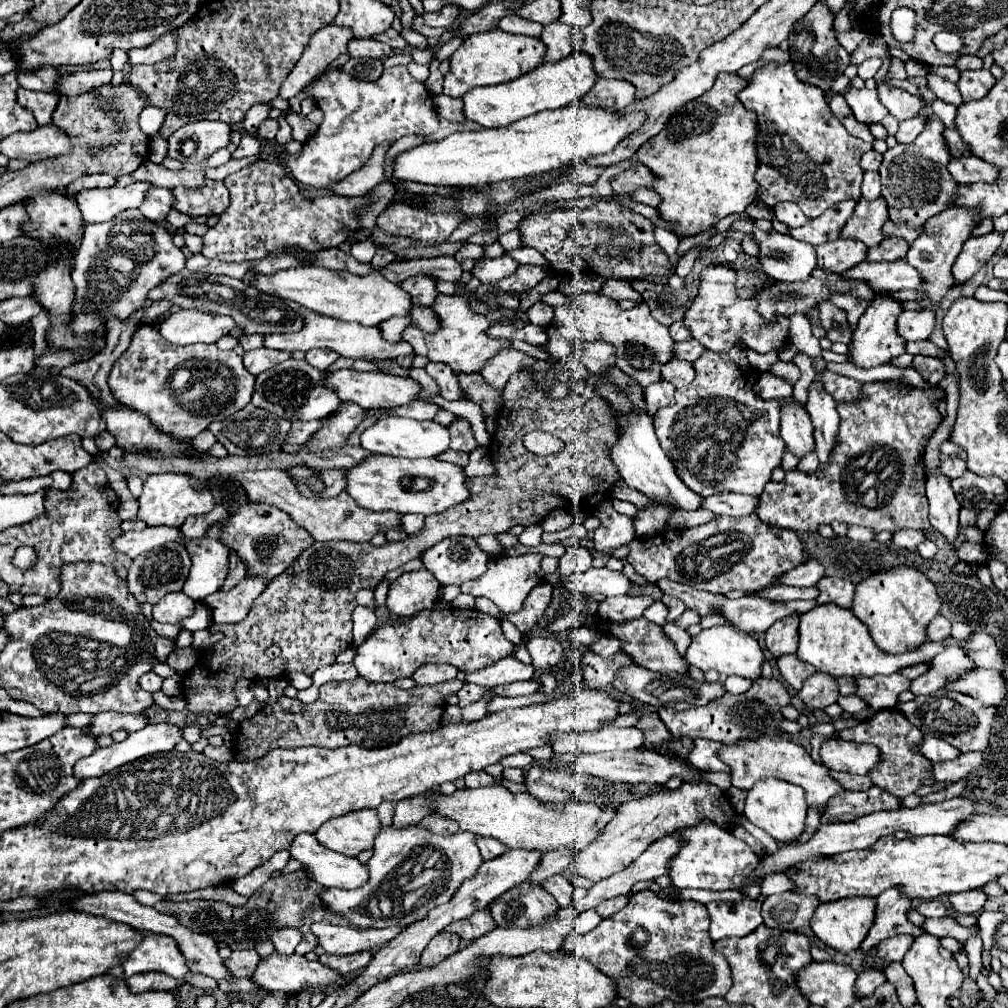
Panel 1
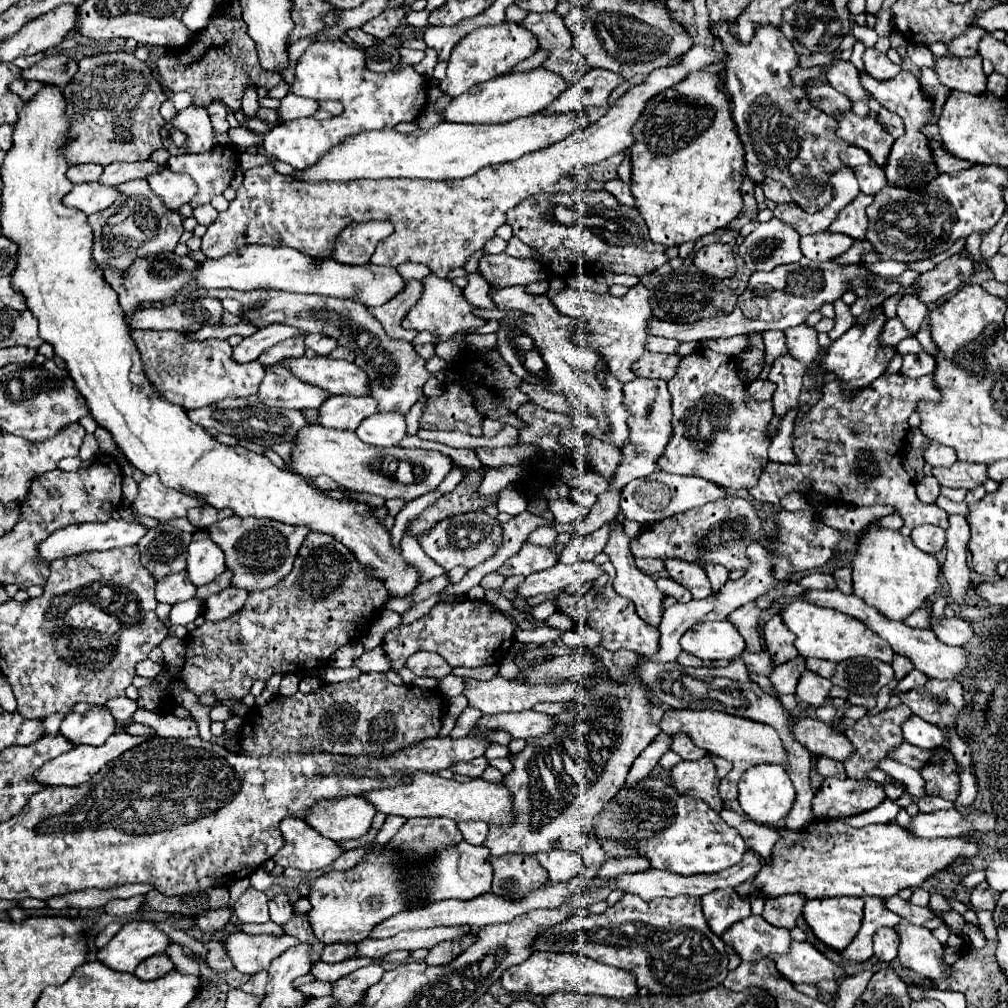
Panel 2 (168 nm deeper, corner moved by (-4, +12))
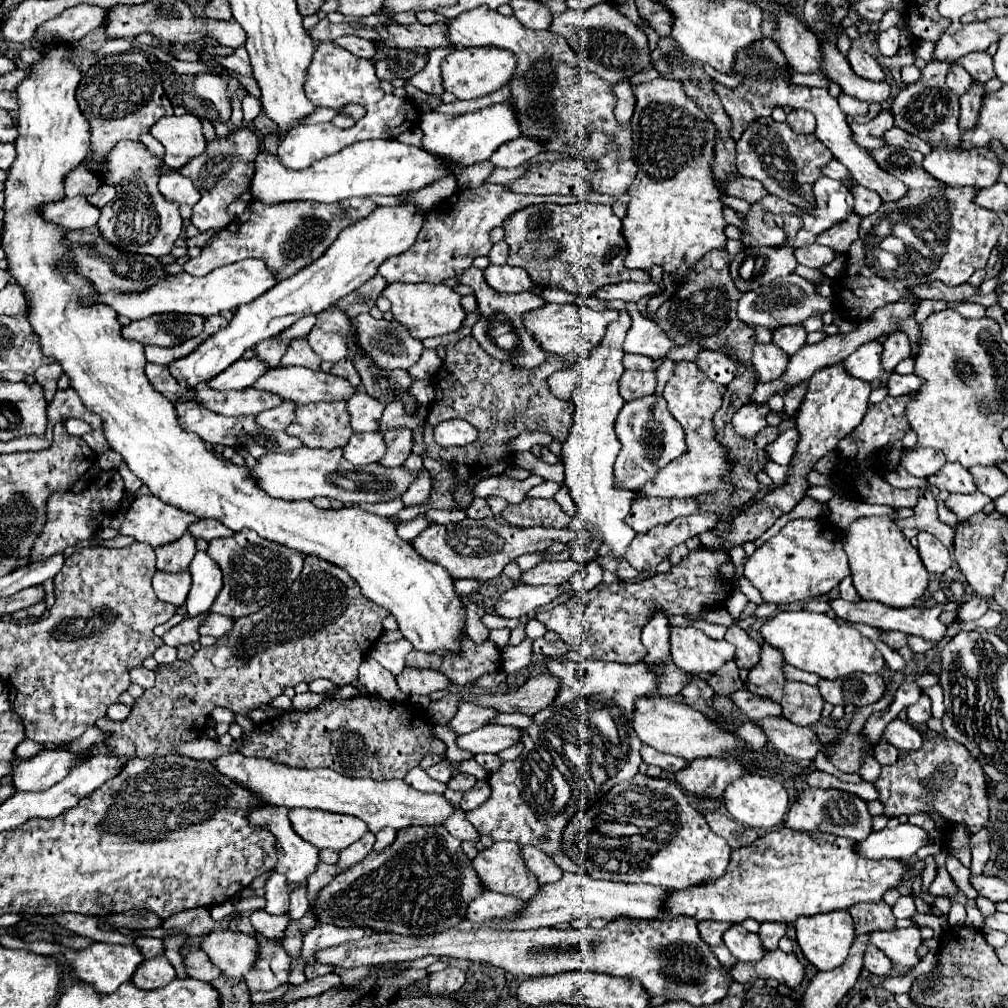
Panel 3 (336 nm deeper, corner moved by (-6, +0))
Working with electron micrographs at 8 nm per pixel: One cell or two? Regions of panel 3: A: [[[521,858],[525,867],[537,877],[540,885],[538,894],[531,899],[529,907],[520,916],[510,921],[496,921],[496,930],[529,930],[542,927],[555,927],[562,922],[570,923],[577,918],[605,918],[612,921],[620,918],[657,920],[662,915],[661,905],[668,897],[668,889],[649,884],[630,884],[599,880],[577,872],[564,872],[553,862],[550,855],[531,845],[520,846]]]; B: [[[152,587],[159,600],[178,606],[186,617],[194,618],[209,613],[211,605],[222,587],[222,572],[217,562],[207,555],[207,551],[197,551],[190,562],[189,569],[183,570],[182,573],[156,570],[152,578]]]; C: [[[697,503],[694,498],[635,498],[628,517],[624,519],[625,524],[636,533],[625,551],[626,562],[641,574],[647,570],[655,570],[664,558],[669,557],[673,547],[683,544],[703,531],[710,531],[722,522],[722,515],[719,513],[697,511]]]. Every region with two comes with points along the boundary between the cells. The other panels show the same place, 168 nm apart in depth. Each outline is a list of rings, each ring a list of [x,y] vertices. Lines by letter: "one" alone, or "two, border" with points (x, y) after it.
A: two, border (564, 872), (556, 881), (544, 883), (540, 886)
B: two, border (189, 569), (191, 583), (182, 609)
C: two, border (696, 512), (675, 517), (670, 521), (654, 525), (643, 532), (636, 533)

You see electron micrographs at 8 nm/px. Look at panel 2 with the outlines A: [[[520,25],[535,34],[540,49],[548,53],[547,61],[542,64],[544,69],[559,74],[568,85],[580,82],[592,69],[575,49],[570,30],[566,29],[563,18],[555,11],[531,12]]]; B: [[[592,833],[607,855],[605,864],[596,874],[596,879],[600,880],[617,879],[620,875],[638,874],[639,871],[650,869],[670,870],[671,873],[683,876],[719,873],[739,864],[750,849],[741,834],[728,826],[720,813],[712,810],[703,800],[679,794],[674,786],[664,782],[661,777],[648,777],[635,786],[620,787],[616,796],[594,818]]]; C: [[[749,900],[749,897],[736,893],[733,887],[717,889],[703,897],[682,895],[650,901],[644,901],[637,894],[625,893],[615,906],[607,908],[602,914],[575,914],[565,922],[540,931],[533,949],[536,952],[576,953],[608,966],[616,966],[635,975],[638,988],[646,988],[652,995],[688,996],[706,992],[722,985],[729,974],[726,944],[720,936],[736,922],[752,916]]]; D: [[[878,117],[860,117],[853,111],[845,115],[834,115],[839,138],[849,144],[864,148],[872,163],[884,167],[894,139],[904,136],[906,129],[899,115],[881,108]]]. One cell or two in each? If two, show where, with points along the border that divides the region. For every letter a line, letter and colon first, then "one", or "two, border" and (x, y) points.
A: one
B: two, border (607, 857), (638, 854), (647, 859), (650, 868)
C: two, border (700, 897), (699, 901), (706, 924), (719, 936)
D: two, border (876, 118), (885, 129), (893, 139)

